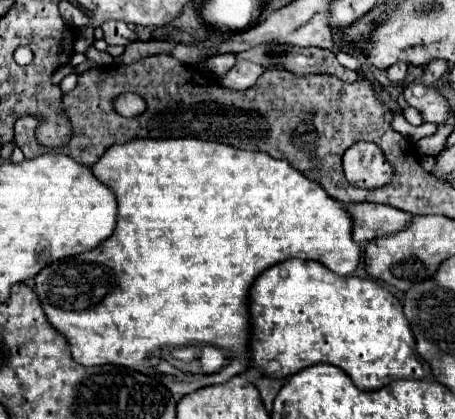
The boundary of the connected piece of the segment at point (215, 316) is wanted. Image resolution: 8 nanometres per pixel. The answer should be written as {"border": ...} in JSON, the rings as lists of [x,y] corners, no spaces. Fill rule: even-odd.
{"border":[[[140,138],[140,140],[126,142],[126,144],[110,146],[100,156],[100,162],[96,162],[90,170],[116,196],[118,216],[116,216],[116,228],[114,228],[112,236],[106,238],[100,246],[96,246],[95,249],[86,252],[86,254],[62,258],[62,260],[48,264],[34,278],[34,282],[36,282],[34,292],[38,294],[42,310],[48,318],[48,322],[66,338],[76,364],[82,364],[82,366],[104,366],[104,364],[126,366],[126,368],[132,368],[136,372],[142,372],[146,376],[156,378],[174,396],[182,398],[182,396],[192,394],[194,390],[200,390],[204,386],[228,382],[232,376],[242,374],[248,368],[248,364],[250,364],[250,360],[248,360],[248,312],[244,312],[244,308],[246,308],[244,300],[248,300],[248,290],[250,290],[254,278],[258,274],[262,274],[266,268],[280,264],[288,258],[302,258],[302,260],[316,260],[338,276],[348,276],[358,266],[360,248],[352,240],[352,220],[348,218],[344,206],[340,202],[328,198],[328,194],[324,194],[324,190],[320,190],[320,186],[316,186],[316,182],[308,182],[308,178],[304,178],[302,174],[296,174],[296,170],[292,170],[292,166],[288,162],[268,158],[268,154],[248,154],[246,150],[236,150],[236,148],[226,146],[226,144],[198,140],[198,138],[168,138],[168,140],[152,140],[152,138],[142,140]],[[204,346],[214,346],[224,354],[226,364],[222,366],[222,370],[218,370],[214,374],[202,372],[200,356],[202,356]]]}

